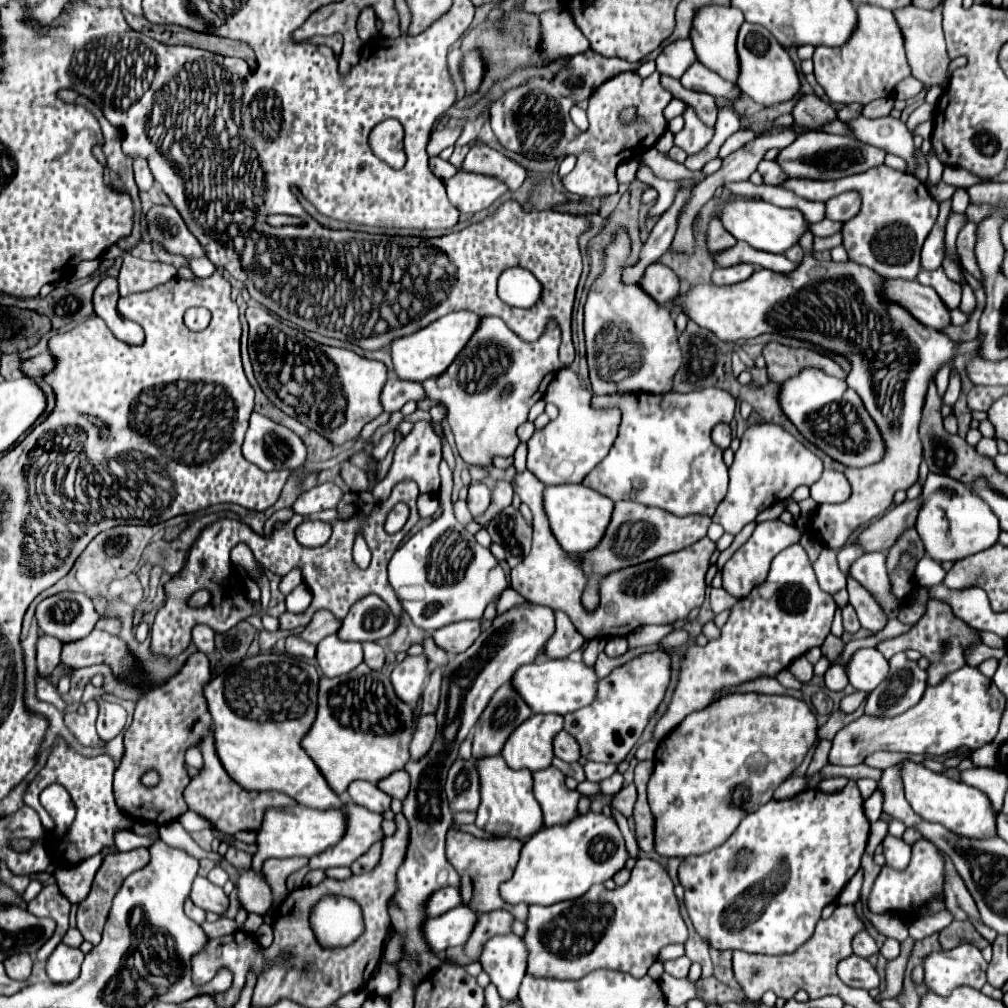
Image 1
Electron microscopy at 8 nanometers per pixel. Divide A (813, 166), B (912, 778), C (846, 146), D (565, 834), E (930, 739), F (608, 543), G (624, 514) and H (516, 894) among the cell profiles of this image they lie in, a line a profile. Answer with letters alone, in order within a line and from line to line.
A C
B
D H
E
F G

